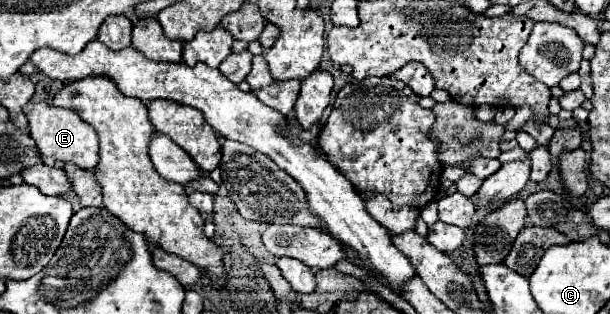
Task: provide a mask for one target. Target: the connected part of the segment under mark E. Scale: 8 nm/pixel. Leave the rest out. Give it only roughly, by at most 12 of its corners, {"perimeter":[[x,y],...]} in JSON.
{"perimeter":[[28,103],[46,161],[98,165],[98,137],[74,111]]}

